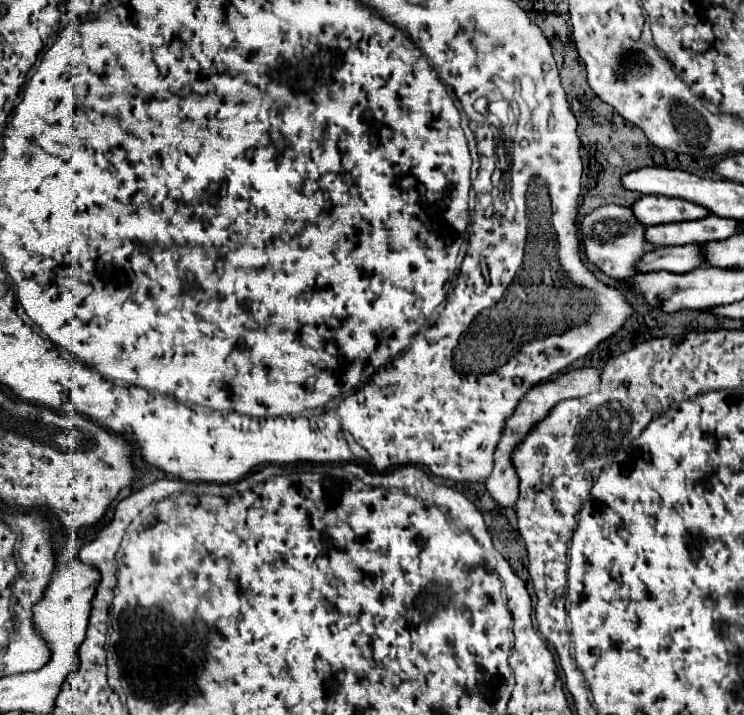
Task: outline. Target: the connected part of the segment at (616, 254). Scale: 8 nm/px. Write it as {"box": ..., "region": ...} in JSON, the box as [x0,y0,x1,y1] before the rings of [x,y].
{"box":[581,204,657,280],"region":[[[605,204],[581,220],[581,240],[587,252],[587,258],[601,272],[617,280],[627,280],[627,278],[637,276],[639,274],[637,264],[643,260],[643,256],[649,254],[651,250],[657,250],[657,246],[645,240],[643,236],[645,230],[647,226],[635,218],[631,208],[617,206],[617,204]]]}

